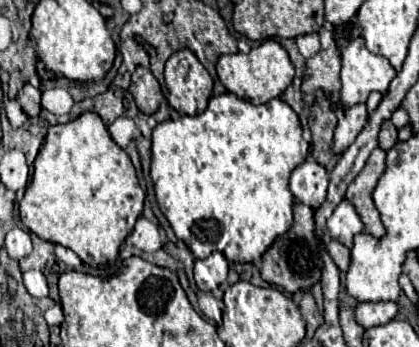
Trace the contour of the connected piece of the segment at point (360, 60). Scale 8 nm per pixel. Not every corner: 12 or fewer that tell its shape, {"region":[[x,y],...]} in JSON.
{"region":[[355,20],[335,26],[341,52],[341,102],[387,92],[397,74],[387,58],[351,36]]}

